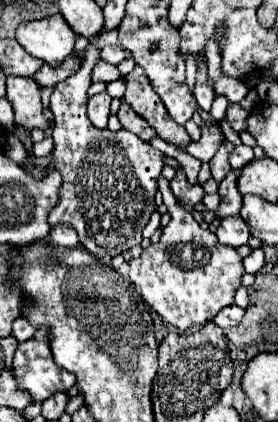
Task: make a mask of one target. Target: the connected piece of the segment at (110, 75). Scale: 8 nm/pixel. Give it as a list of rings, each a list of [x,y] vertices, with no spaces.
[[[102,59],[92,69],[92,81],[106,81],[106,83],[110,83],[110,81],[116,81],[118,77],[120,77],[118,67],[112,65],[112,63],[106,63]]]

